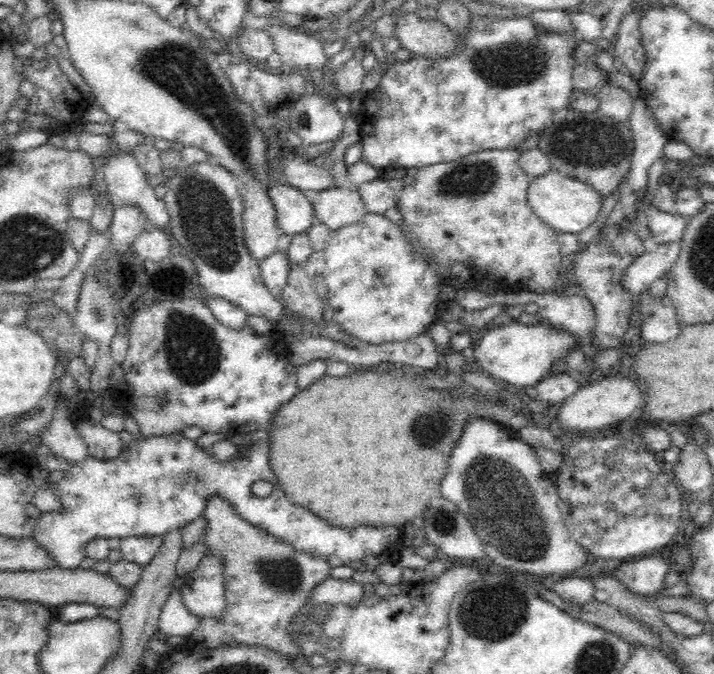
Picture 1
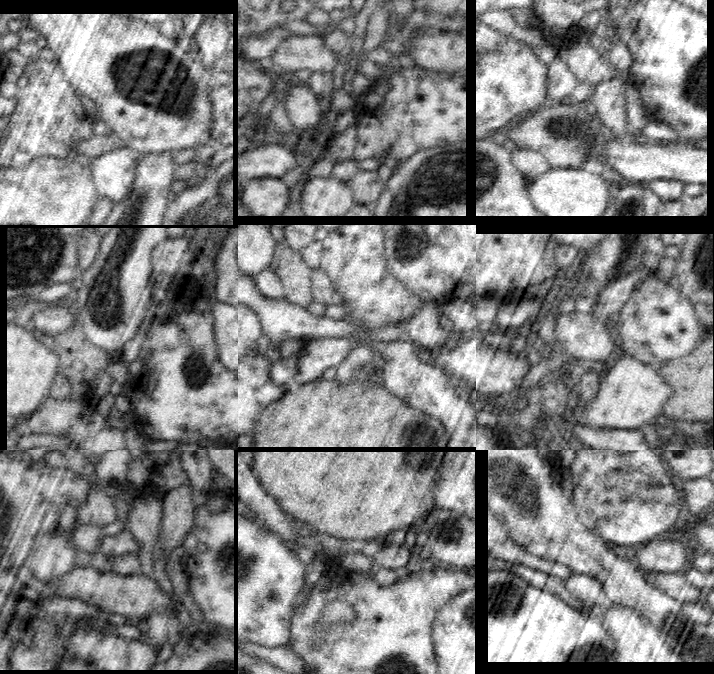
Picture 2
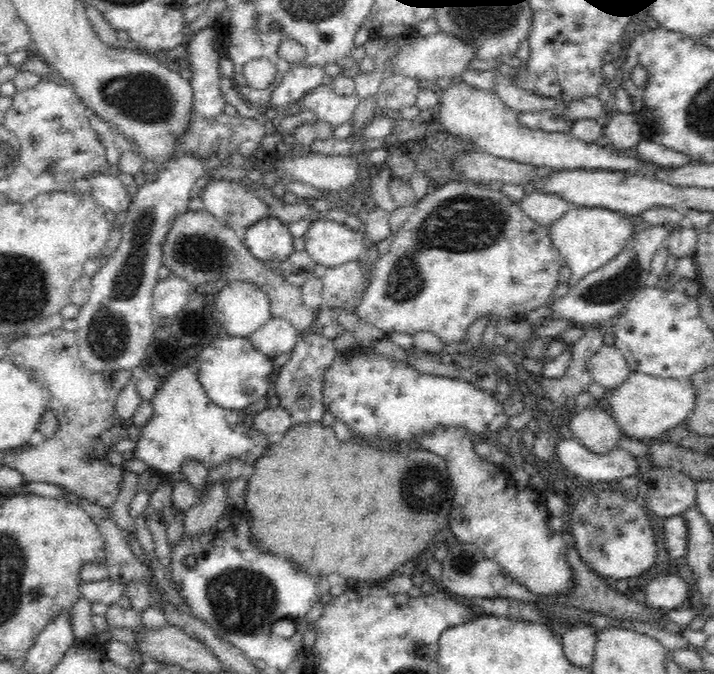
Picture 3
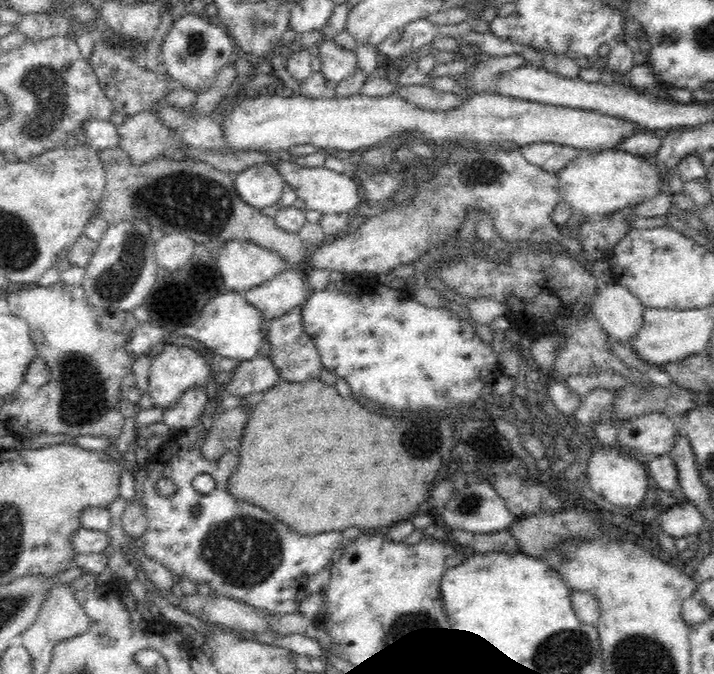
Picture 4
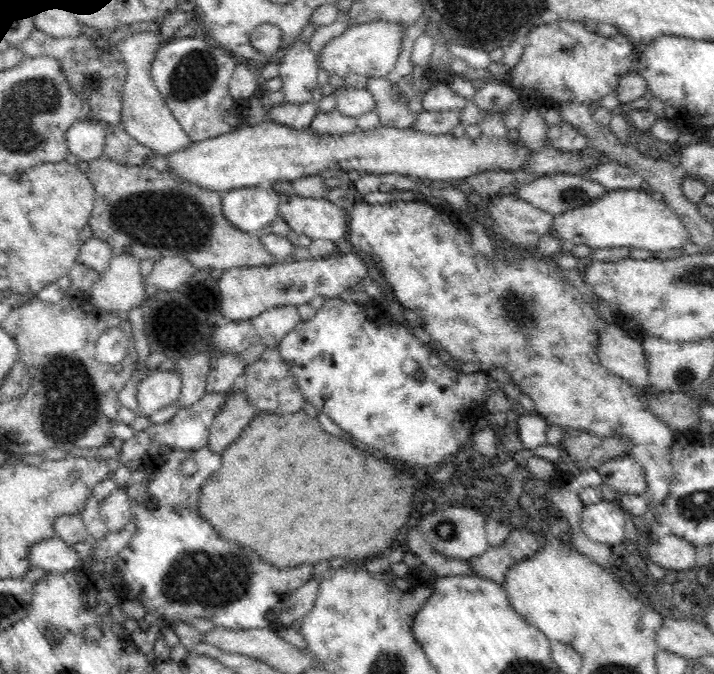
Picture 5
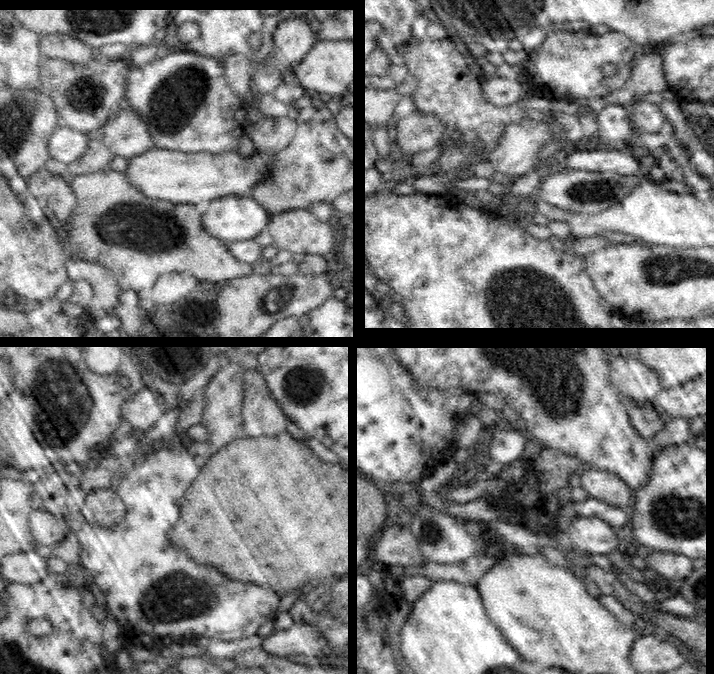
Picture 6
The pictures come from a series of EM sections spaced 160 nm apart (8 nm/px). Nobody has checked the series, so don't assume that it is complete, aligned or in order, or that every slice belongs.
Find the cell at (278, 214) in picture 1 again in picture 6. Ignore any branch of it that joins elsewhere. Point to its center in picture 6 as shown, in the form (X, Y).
(230, 219)

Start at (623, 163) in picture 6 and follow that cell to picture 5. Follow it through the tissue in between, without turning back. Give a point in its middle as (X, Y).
(613, 176)

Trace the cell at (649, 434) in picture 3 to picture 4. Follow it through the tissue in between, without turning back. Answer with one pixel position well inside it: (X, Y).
(669, 336)

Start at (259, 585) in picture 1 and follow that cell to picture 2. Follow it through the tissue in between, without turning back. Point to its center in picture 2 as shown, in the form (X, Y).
(195, 459)

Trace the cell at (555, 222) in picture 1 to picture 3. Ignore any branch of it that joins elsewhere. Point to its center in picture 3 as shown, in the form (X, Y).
(590, 237)

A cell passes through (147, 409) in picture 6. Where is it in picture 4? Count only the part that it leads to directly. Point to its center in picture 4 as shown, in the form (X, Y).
(179, 368)

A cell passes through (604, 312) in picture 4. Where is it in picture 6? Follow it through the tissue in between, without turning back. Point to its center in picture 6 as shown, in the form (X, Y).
(635, 382)

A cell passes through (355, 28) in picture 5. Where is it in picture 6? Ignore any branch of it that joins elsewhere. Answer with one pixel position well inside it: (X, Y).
(331, 66)

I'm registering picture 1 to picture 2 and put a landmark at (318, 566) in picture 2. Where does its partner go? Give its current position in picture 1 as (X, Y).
(320, 564)

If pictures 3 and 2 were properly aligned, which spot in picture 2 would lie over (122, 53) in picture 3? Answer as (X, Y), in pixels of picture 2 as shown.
(120, 30)

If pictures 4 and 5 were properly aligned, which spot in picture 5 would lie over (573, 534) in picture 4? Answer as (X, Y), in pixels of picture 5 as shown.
(557, 567)

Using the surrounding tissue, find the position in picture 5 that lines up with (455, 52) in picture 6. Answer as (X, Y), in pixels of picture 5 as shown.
(448, 62)

